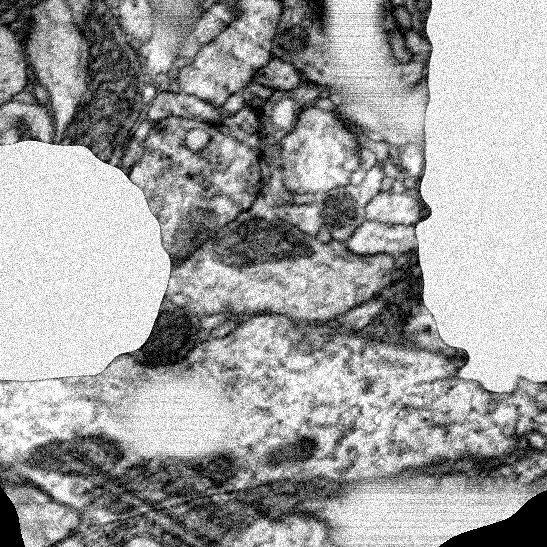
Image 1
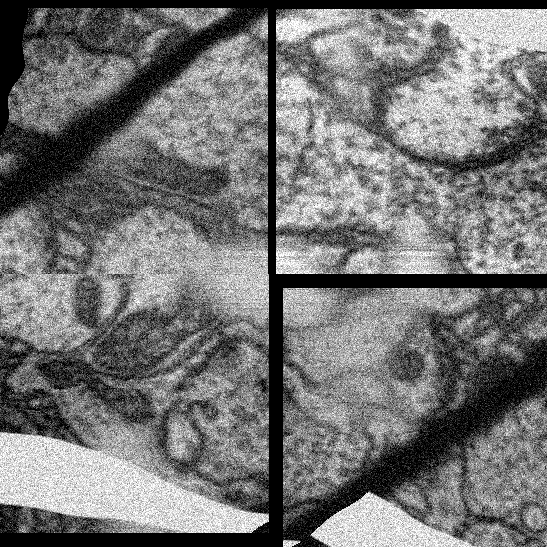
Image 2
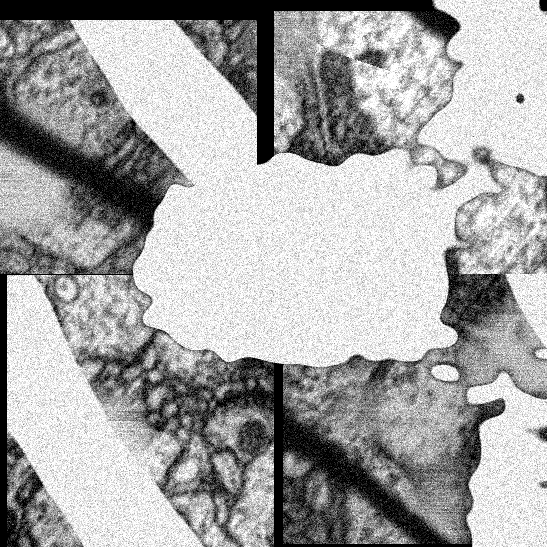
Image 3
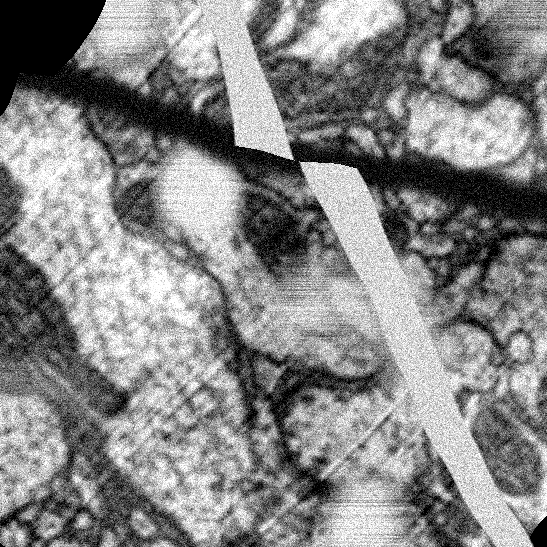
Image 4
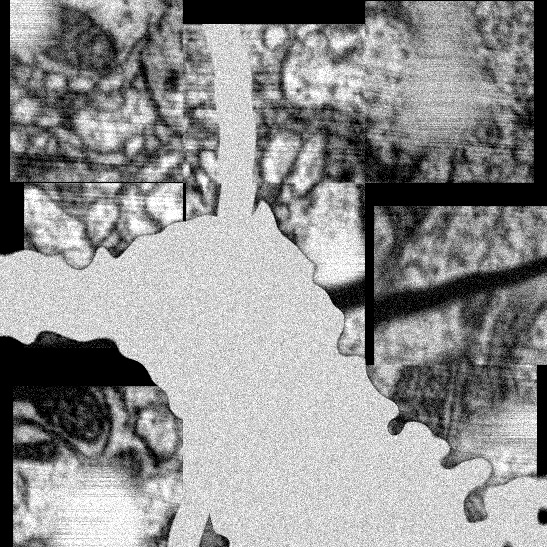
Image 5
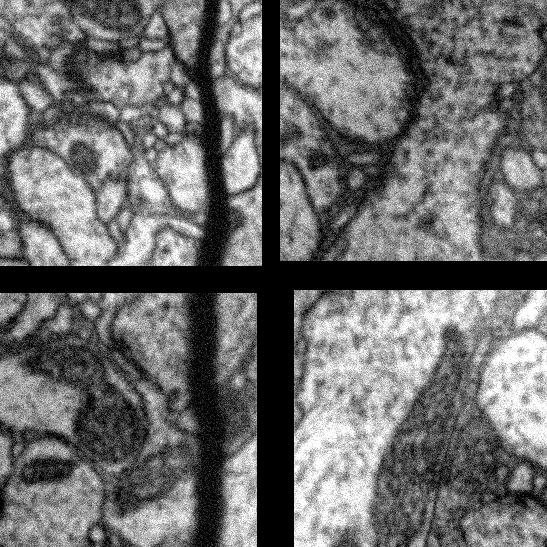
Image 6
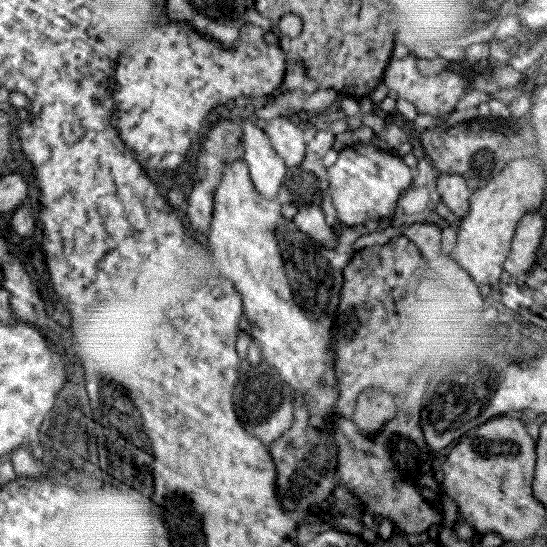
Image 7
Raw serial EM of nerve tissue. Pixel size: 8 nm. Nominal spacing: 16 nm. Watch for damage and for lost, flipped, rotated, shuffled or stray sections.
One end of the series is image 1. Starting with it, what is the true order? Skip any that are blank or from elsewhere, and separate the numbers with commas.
1, 5, 7, 4, 3, 2, 6

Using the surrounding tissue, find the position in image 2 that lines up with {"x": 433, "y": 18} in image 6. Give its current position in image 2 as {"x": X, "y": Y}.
{"x": 522, "y": 182}

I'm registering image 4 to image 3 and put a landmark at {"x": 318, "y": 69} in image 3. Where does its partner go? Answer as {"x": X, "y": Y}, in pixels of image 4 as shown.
{"x": 92, "y": 409}

